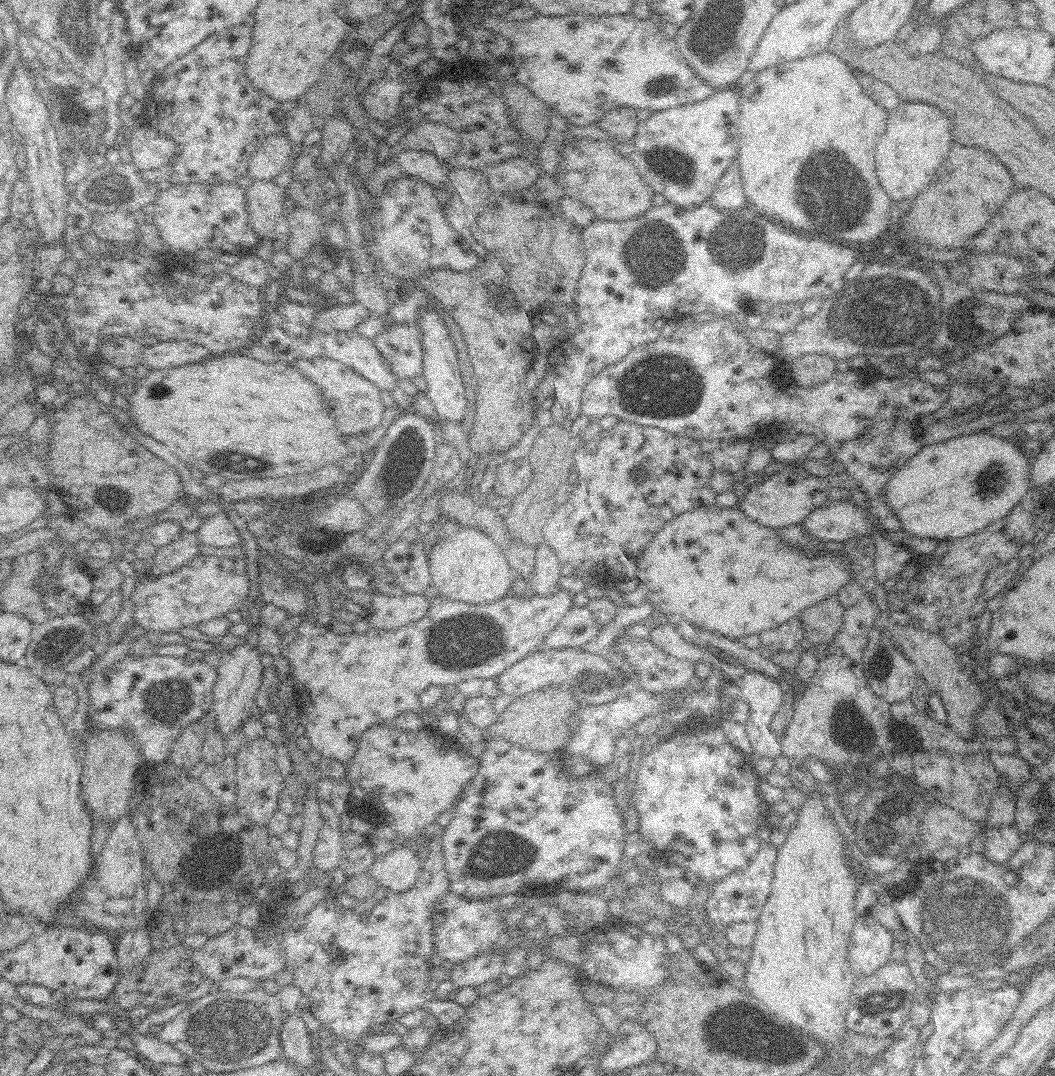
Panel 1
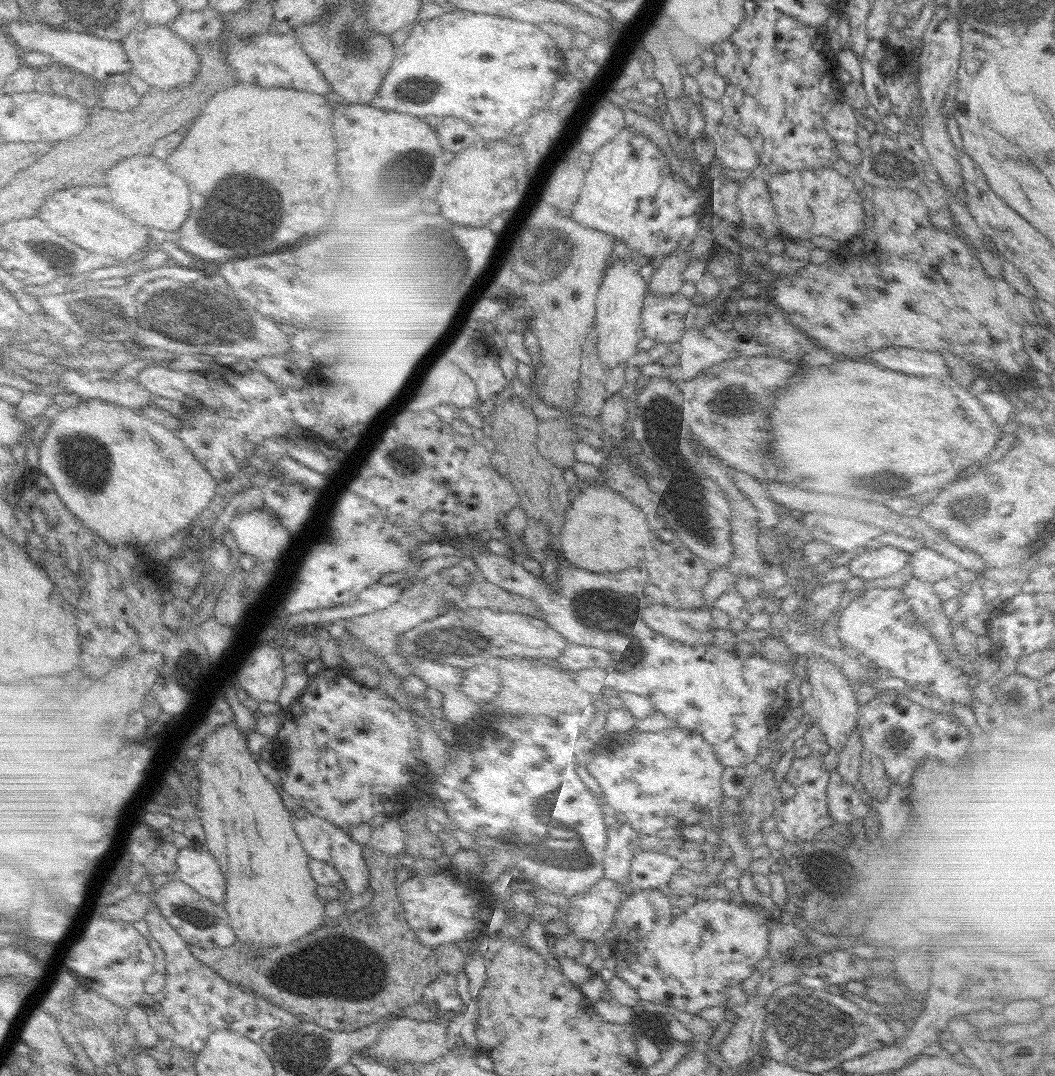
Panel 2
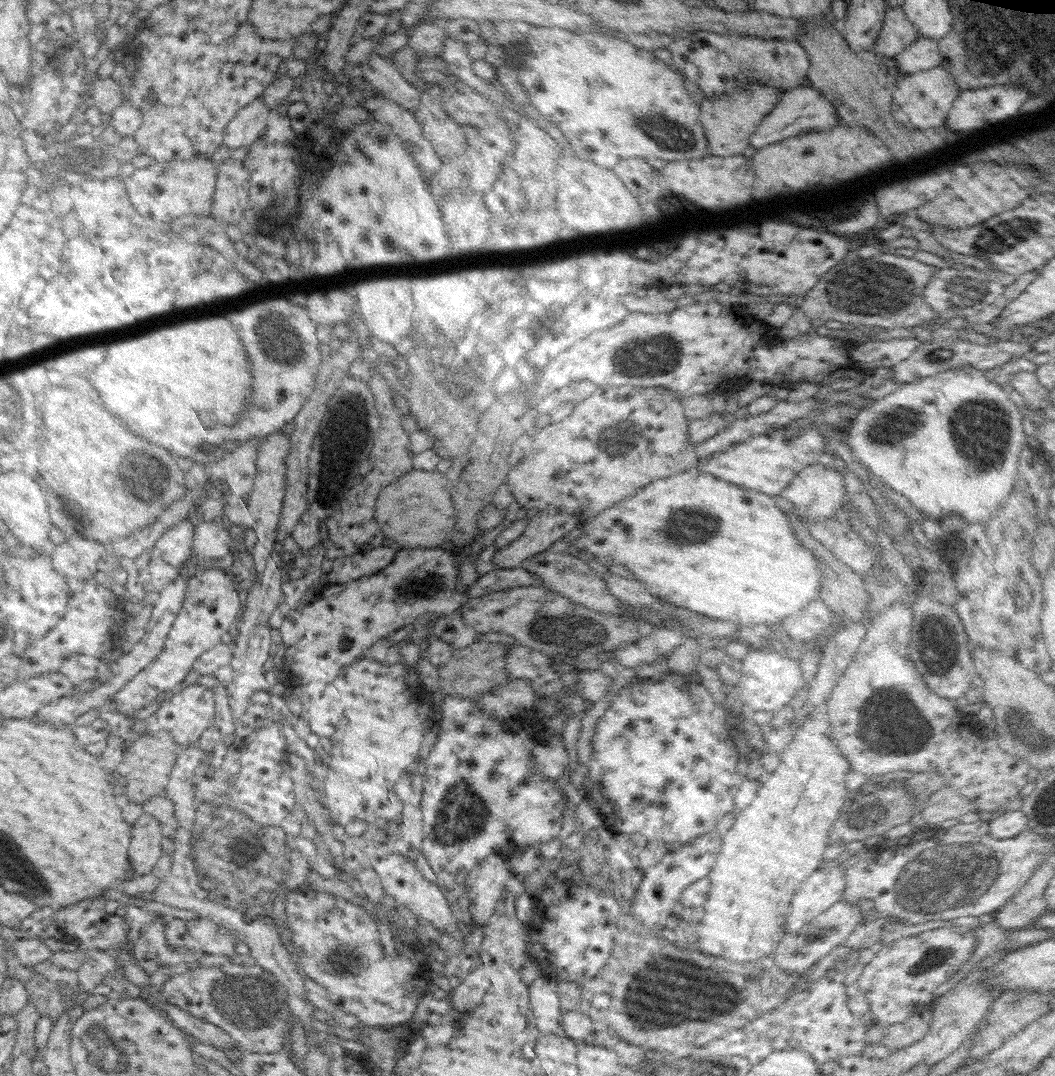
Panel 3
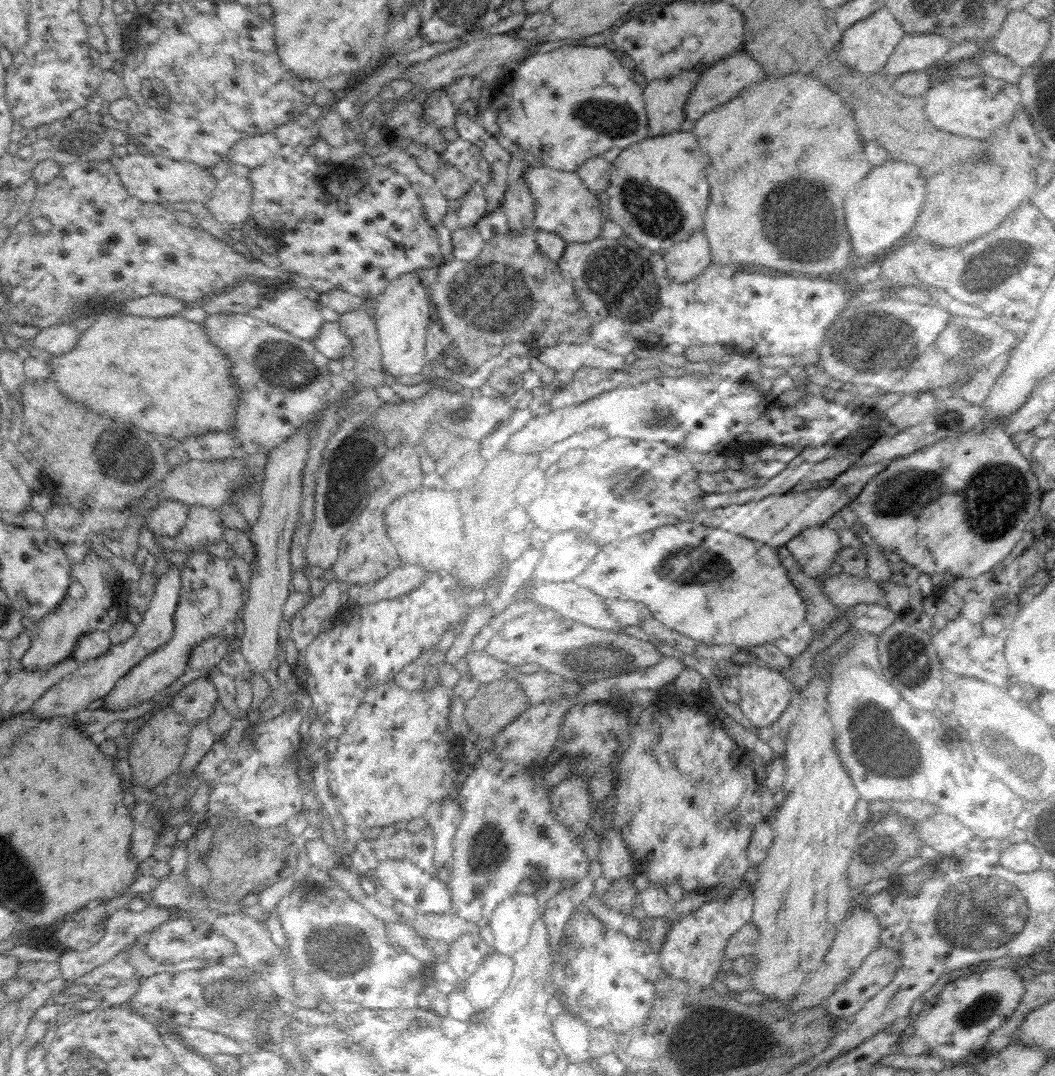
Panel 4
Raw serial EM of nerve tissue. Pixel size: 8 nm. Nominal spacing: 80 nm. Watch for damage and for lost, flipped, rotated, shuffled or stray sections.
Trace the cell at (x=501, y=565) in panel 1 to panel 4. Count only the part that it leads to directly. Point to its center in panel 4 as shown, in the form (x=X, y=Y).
(x=426, y=526)

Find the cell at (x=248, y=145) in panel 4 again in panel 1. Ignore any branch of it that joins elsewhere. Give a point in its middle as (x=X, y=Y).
(x=271, y=158)

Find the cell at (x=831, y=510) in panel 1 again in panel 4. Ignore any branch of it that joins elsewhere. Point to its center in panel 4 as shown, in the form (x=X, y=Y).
(x=815, y=550)

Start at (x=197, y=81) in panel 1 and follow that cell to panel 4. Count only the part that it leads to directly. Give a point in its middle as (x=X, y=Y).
(x=218, y=61)

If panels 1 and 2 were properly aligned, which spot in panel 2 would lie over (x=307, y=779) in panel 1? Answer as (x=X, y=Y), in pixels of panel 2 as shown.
(x=752, y=795)

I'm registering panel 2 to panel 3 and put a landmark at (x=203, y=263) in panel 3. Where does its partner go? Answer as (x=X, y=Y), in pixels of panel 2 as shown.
(x=816, y=278)

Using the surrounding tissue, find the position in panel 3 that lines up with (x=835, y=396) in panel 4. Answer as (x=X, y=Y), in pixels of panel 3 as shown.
(x=824, y=331)

